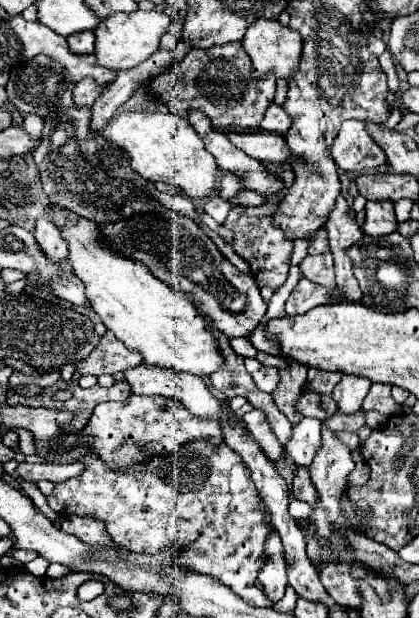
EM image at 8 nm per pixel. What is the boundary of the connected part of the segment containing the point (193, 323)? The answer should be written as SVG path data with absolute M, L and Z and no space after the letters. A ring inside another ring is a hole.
M74 213L58 215L54 217L54 223L62 229L64 239L68 241L68 259L76 277L86 285L86 297L90 299L92 309L118 341L142 355L144 365L210 377L226 363L208 321L196 311L196 307L172 287L152 277L144 265L112 253L100 241L98 223Z

